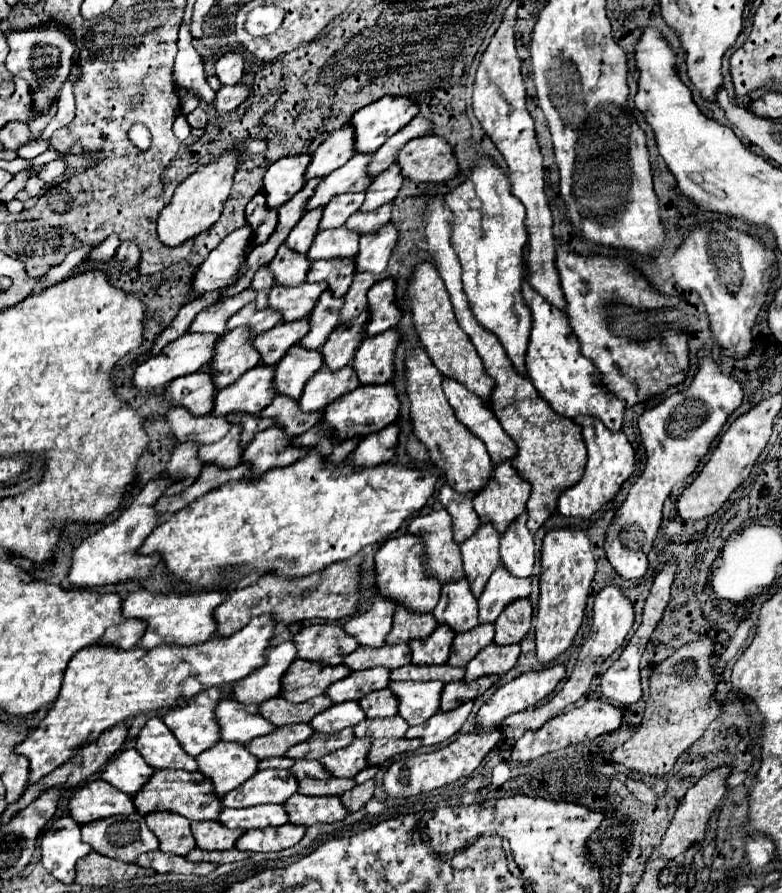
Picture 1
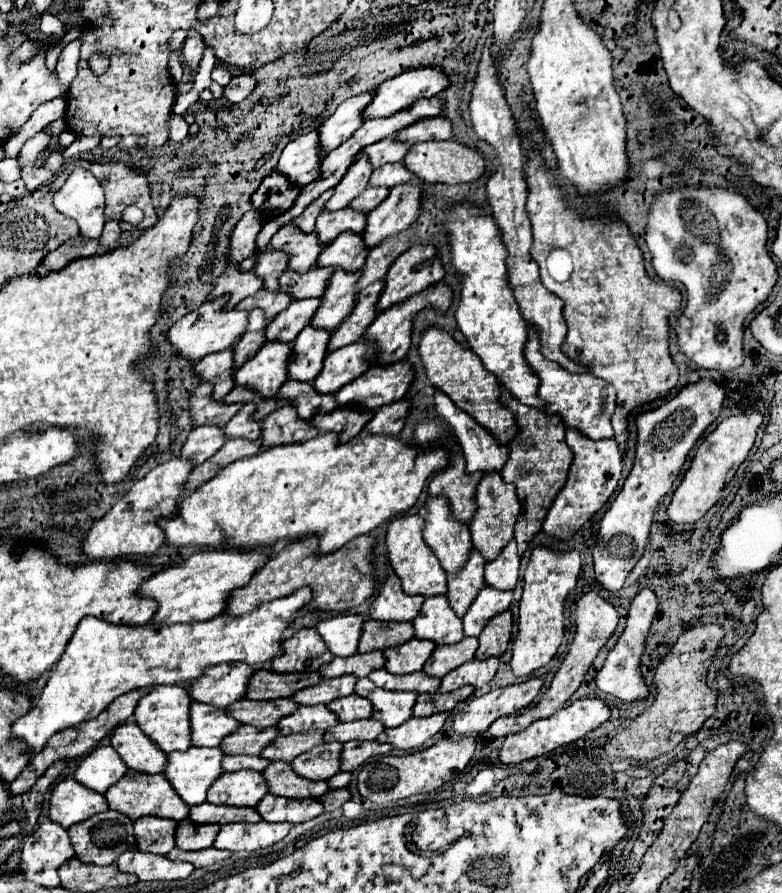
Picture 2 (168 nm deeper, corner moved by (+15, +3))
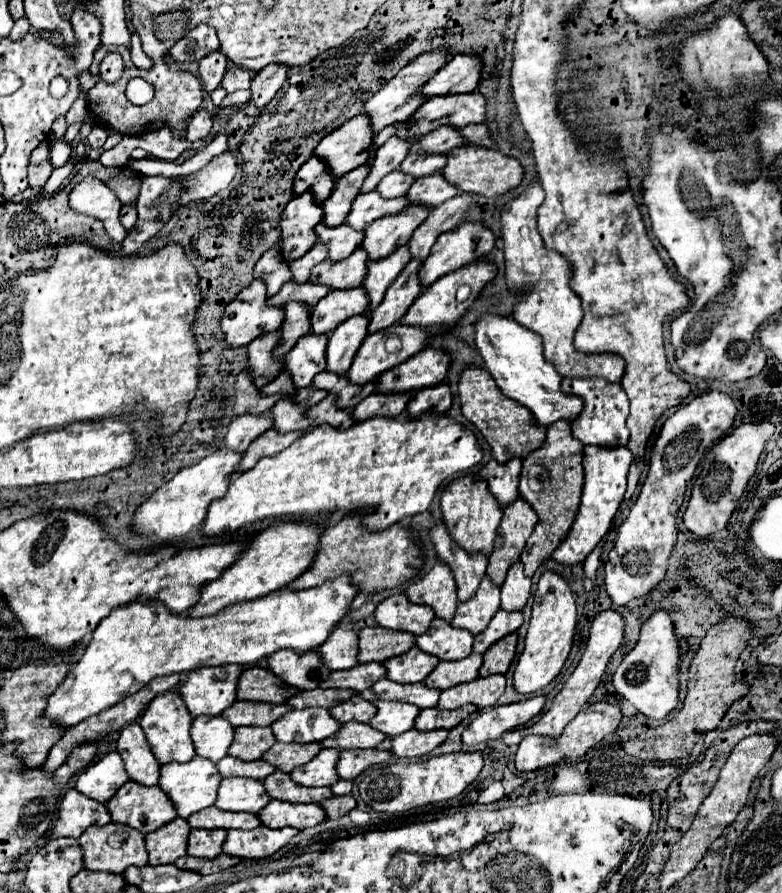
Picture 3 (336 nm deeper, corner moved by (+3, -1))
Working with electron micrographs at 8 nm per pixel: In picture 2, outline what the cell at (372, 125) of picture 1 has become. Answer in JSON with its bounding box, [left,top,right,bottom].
[362,68,448,120]

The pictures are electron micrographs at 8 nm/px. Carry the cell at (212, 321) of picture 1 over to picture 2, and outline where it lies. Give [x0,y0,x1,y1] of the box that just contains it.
[206,264,262,308]

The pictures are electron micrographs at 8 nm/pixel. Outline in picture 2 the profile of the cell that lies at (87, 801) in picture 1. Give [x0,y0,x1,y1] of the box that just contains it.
[50,778,108,828]

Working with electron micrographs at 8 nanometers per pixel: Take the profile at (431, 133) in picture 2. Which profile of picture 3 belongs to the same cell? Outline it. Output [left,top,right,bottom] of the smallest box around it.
[460,124,494,148]

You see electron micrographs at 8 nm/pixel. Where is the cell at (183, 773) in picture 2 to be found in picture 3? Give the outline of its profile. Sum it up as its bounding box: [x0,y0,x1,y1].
[158,758,220,818]

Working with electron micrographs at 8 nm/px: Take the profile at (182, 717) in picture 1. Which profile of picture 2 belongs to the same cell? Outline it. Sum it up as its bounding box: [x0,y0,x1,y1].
[134,686,192,754]

